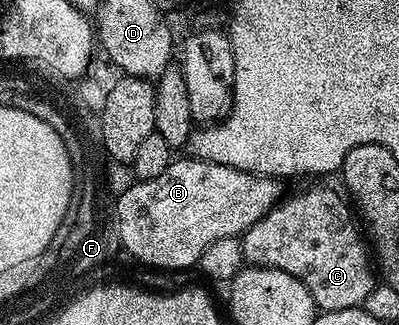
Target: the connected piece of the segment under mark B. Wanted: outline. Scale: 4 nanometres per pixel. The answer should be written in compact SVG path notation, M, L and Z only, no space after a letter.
M187 157L173 160L162 176L134 181L116 199L114 223L124 245L123 253L130 255L136 250L145 267L193 269L210 244L227 237L240 238L282 197L281 183L275 178Z

